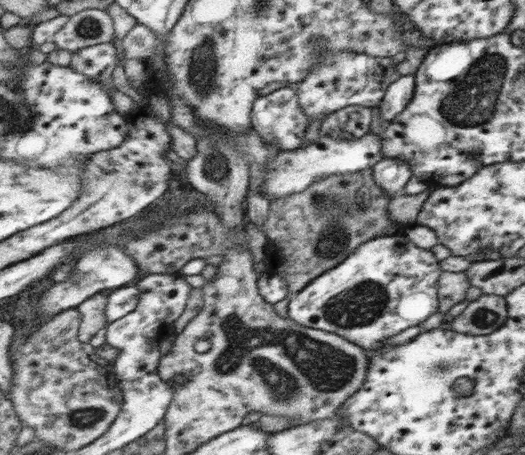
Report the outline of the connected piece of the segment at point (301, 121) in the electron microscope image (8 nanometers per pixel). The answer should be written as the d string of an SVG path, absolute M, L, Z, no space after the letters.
M289 87L277 89L265 97L259 97L252 109L252 127L263 142L279 150L294 150L301 148L305 132L312 121L309 116L302 111L300 101L298 101L297 91Z

